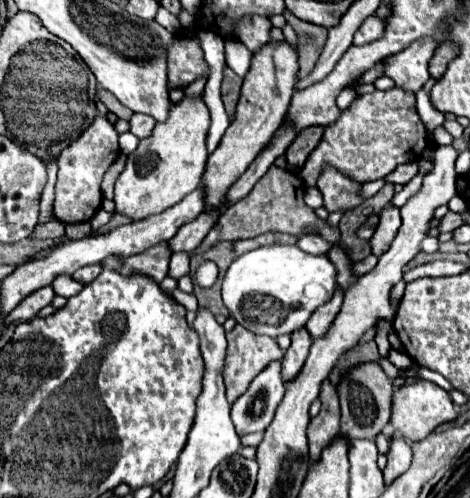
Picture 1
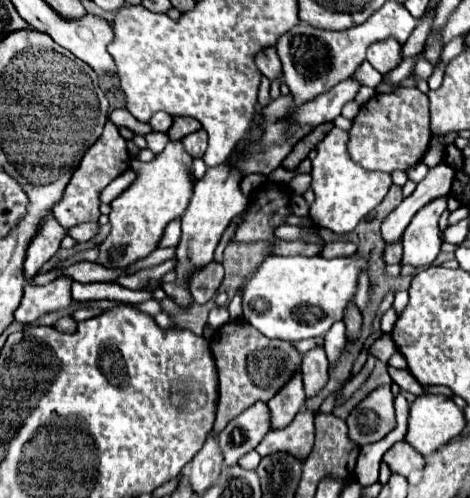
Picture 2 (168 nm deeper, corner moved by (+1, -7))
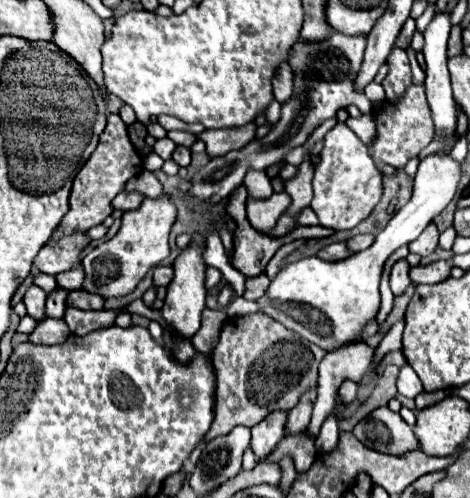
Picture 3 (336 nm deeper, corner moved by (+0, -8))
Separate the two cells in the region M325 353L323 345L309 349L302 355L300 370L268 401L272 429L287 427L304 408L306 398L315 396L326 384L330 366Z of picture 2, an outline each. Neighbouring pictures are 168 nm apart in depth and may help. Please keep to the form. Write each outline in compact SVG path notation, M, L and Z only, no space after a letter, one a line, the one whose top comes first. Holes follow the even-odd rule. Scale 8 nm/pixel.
M317 345L302 355L302 378L306 398L315 396L327 382L329 361L323 345Z
M297 370L283 385L283 388L268 401L271 410L271 428L284 429L287 427L301 408L304 408L305 401L302 370Z

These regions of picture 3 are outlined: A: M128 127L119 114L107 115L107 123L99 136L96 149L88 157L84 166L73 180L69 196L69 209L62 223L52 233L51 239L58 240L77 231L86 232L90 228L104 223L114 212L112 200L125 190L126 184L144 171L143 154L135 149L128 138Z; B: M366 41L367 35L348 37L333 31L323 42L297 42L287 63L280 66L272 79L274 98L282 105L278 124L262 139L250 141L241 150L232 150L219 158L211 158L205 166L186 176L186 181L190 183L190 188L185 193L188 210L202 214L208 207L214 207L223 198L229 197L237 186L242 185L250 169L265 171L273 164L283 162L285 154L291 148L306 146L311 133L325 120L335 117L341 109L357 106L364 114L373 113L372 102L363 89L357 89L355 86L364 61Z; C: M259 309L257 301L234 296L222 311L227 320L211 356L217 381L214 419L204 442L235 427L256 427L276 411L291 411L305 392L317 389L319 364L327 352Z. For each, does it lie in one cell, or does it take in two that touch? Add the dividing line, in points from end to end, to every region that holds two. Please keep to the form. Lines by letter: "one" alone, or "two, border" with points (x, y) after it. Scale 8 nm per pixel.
A: one
B: two, border (288, 62), (288, 65), (294, 72), (292, 78), (293, 87), (291, 97), (282, 105)
C: two, border (259, 311), (243, 315), (227, 318)

